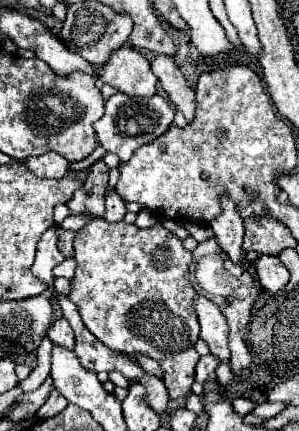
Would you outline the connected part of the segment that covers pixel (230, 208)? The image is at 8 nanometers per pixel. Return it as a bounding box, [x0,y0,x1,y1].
[211,196,243,264]

